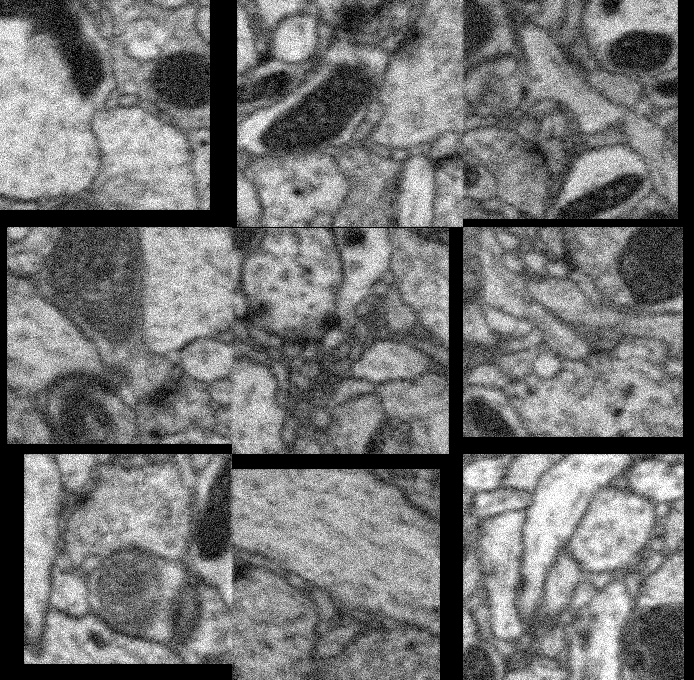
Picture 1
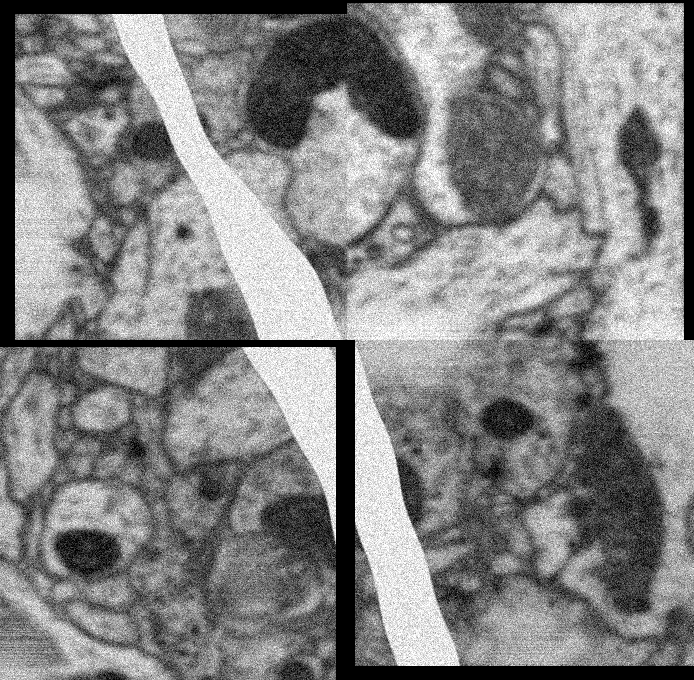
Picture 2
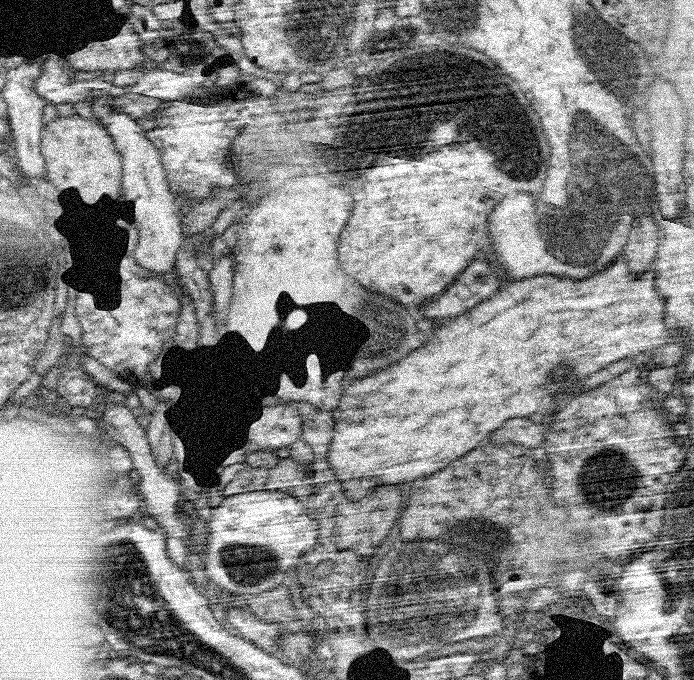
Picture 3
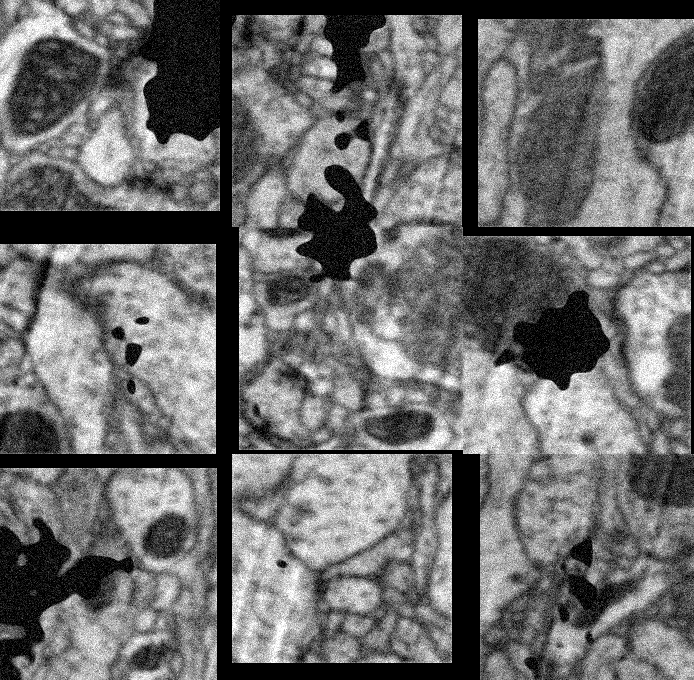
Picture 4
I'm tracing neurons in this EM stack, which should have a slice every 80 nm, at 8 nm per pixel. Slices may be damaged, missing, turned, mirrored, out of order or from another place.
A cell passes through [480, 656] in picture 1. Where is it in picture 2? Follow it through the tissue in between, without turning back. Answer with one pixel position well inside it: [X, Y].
[128, 275]

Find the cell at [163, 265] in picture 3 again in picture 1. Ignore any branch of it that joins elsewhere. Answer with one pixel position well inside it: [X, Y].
[564, 494]

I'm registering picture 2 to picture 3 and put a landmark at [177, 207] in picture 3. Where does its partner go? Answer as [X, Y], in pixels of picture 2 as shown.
[92, 189]

